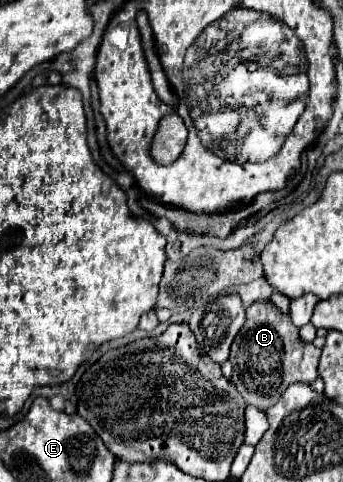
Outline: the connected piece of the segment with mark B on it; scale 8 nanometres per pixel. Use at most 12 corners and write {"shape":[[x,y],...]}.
{"shape":[[255,301],[231,345],[231,381],[267,411],[319,377],[319,349]]}

